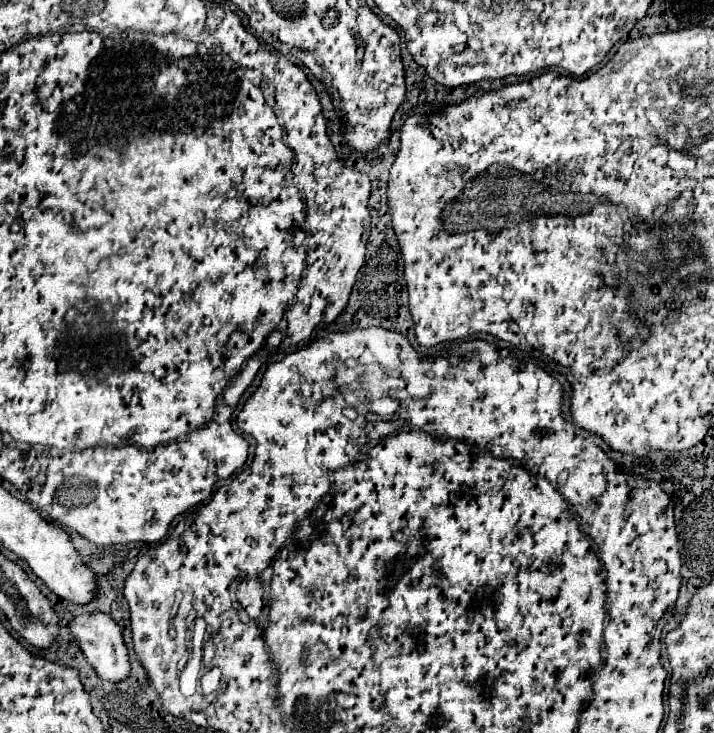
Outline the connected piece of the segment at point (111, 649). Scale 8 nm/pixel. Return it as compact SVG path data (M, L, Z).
M94 612L94 614L82 614L76 616L70 624L70 632L74 634L74 638L78 640L84 656L88 658L90 666L96 670L96 674L104 680L110 682L122 682L130 676L130 660L128 660L128 648L122 640L122 630L120 626L102 612Z

